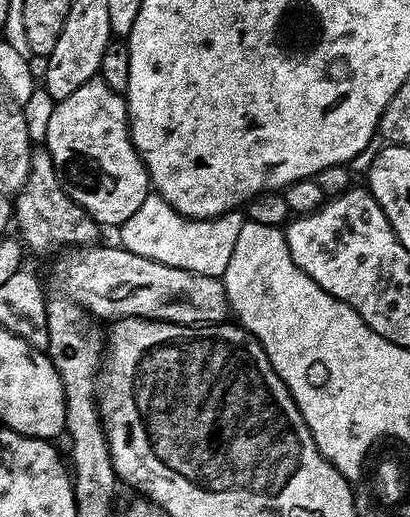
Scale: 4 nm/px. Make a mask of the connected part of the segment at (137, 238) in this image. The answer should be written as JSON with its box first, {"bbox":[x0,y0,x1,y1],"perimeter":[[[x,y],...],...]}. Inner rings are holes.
{"bbox":[119,192,246,279],"perimeter":[[[150,192],[143,200],[143,204],[139,204],[139,209],[133,215],[127,216],[127,220],[119,228],[119,244],[127,252],[135,252],[135,256],[143,256],[147,260],[159,260],[159,264],[171,264],[171,268],[183,268],[187,272],[195,272],[199,276],[211,276],[212,278],[224,279],[227,272],[227,263],[231,261],[231,252],[235,252],[235,244],[239,240],[239,228],[243,228],[246,219],[243,217],[240,209],[230,210],[228,214],[221,214],[217,218],[185,218],[175,208],[171,208],[171,204],[167,204],[167,200],[163,200],[161,195],[156,192]]]}

